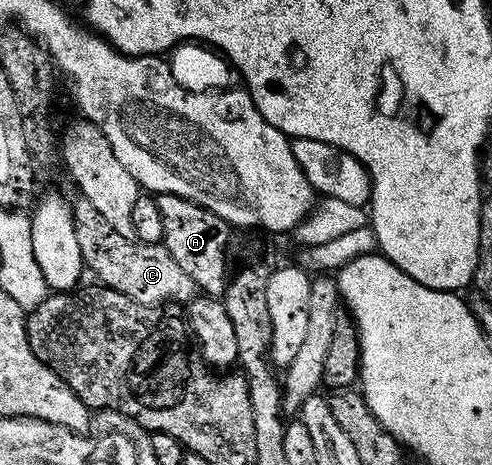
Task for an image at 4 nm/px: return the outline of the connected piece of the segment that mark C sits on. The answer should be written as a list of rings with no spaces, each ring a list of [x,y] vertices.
[[[78,195],[75,198],[72,212],[76,243],[80,247],[83,266],[94,272],[95,282],[105,285],[107,289],[120,291],[141,305],[178,303],[174,301],[186,303],[195,296],[196,286],[192,279],[188,279],[180,263],[172,259],[165,244],[146,245],[143,241],[120,235],[120,231],[116,231],[116,227],[112,227],[112,223],[108,223],[108,219],[104,219],[104,215],[100,215],[100,211],[96,211],[86,197]]]

